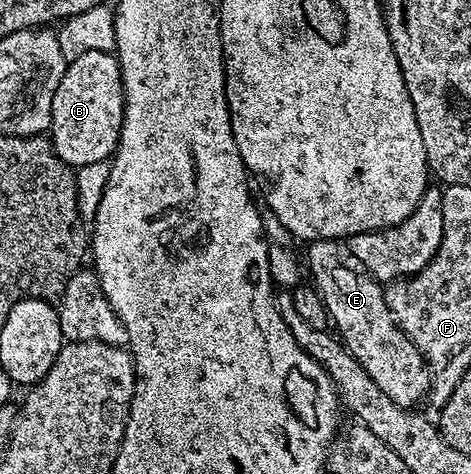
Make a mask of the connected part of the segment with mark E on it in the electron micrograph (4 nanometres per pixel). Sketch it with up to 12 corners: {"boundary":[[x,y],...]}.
{"boundary":[[338,240],[305,265],[330,324],[393,403],[418,406],[431,370]]}

